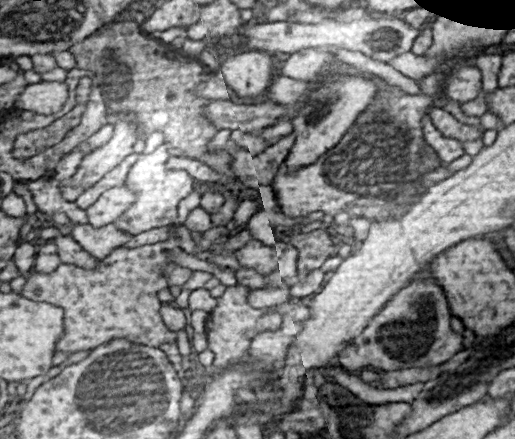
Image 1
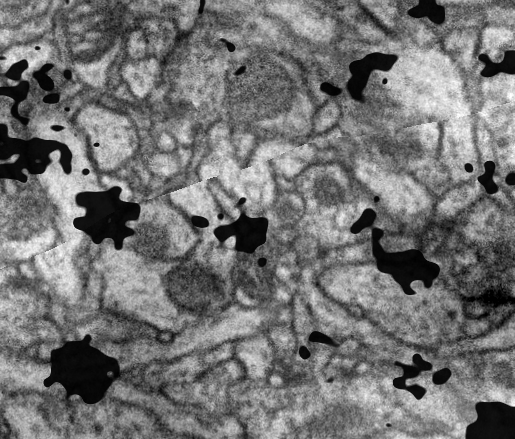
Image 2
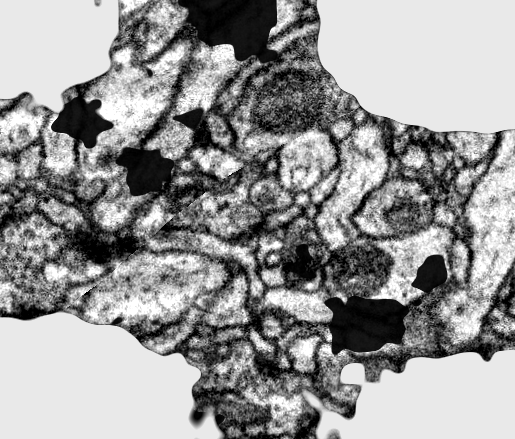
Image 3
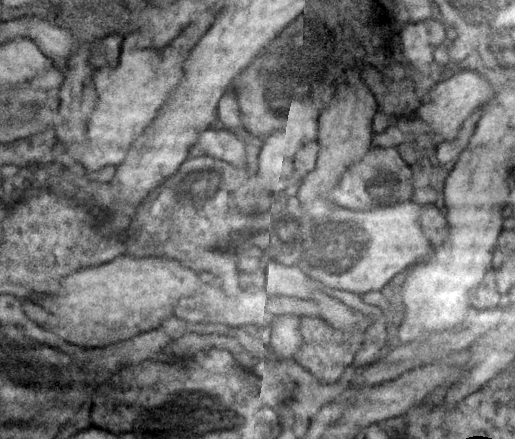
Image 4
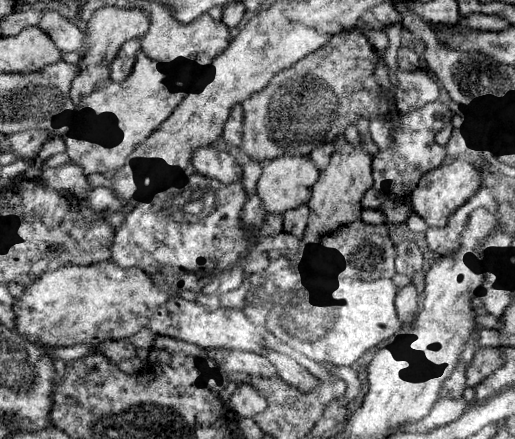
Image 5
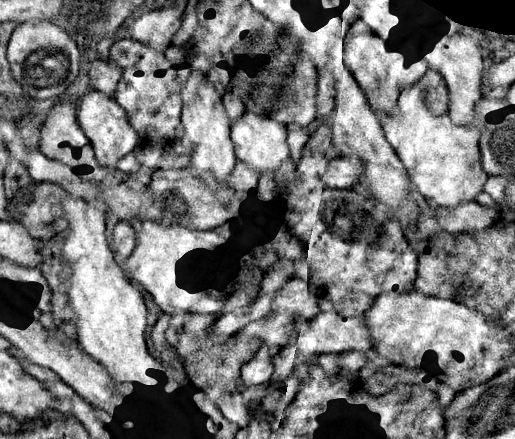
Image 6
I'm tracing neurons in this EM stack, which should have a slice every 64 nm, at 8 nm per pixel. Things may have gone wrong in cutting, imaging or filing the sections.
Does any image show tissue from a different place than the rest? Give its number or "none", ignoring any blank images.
1

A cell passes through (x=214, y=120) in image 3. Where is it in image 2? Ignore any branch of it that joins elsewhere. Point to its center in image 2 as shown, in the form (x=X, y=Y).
(x=326, y=117)

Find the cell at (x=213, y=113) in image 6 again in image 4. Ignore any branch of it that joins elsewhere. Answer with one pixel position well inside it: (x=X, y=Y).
(x=345, y=135)

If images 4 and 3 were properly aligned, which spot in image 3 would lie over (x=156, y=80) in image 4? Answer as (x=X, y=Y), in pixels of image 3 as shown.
(x=143, y=96)

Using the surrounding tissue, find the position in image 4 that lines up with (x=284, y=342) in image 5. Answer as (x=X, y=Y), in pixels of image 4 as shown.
(x=313, y=277)

